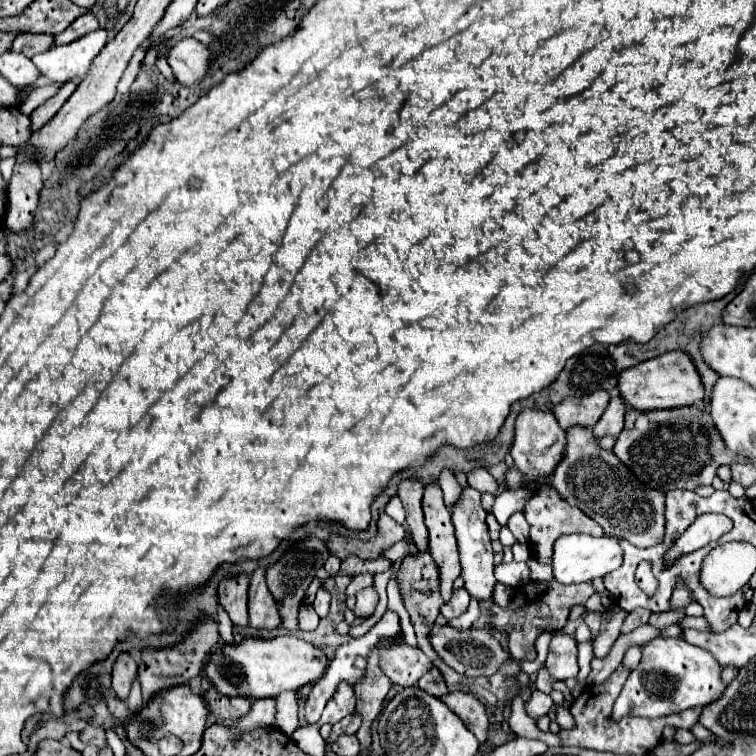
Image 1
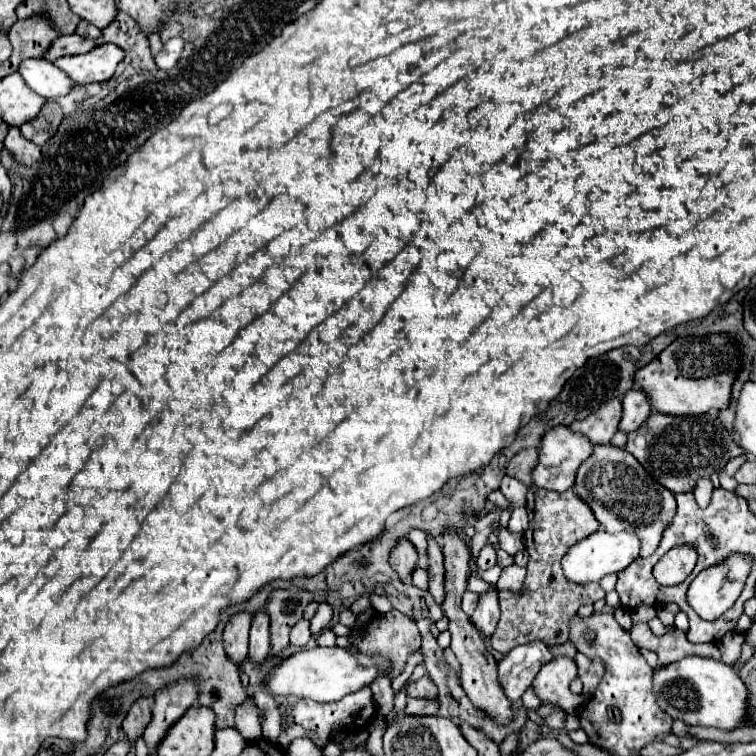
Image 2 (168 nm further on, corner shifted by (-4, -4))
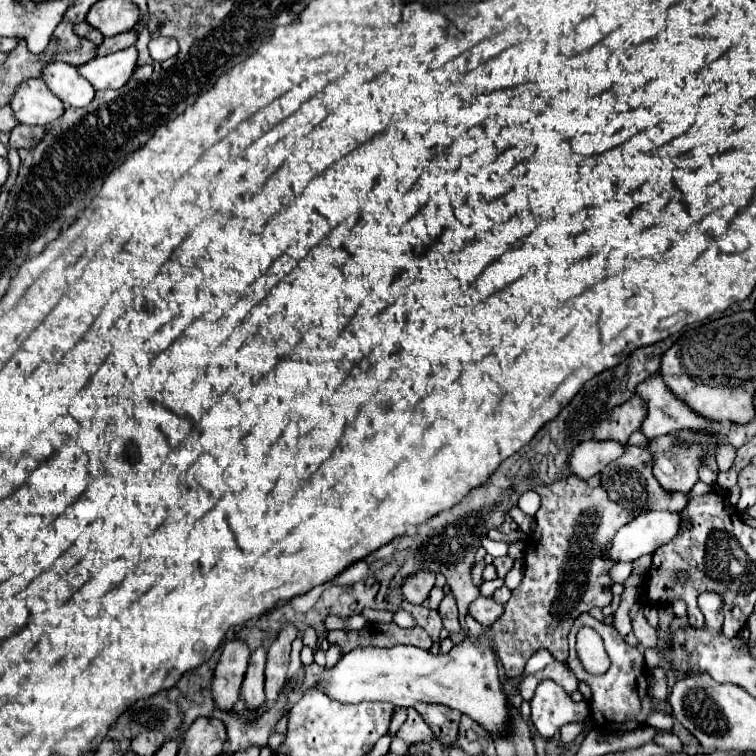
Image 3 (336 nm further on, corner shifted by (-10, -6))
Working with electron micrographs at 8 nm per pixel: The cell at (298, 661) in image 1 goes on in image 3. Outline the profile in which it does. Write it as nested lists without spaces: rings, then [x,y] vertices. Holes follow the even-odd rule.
[[[488,635],[480,637],[466,637],[462,643],[454,645],[448,655],[432,655],[430,651],[396,645],[392,649],[378,649],[378,647],[356,647],[344,653],[336,665],[322,667],[320,679],[316,689],[324,691],[330,699],[340,703],[362,703],[362,701],[388,701],[396,707],[412,707],[416,701],[426,703],[442,703],[460,713],[470,715],[476,723],[480,723],[490,735],[504,733],[508,727],[508,697],[502,693],[502,685],[498,681],[498,667],[496,667],[496,651],[492,647],[492,639]]]

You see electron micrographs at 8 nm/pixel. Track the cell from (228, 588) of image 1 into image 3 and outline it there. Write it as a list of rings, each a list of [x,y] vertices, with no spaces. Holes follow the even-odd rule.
[[[240,637],[224,645],[212,683],[214,701],[224,711],[232,709],[240,697],[240,687],[244,681],[244,673],[248,669],[248,659],[250,659],[250,649]]]

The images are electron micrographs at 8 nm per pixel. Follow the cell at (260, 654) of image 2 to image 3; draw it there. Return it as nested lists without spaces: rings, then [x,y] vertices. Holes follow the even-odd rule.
[[[254,649],[252,657],[250,657],[250,667],[248,667],[244,683],[242,683],[242,697],[246,701],[246,707],[252,711],[260,709],[266,703],[264,667],[266,667],[266,649]]]

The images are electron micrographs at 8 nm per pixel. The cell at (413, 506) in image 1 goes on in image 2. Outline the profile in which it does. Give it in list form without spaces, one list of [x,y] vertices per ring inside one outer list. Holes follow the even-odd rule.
[[[428,539],[428,557],[430,557],[430,595],[442,605],[442,597],[444,597],[444,555],[442,549],[438,545],[438,541]]]

